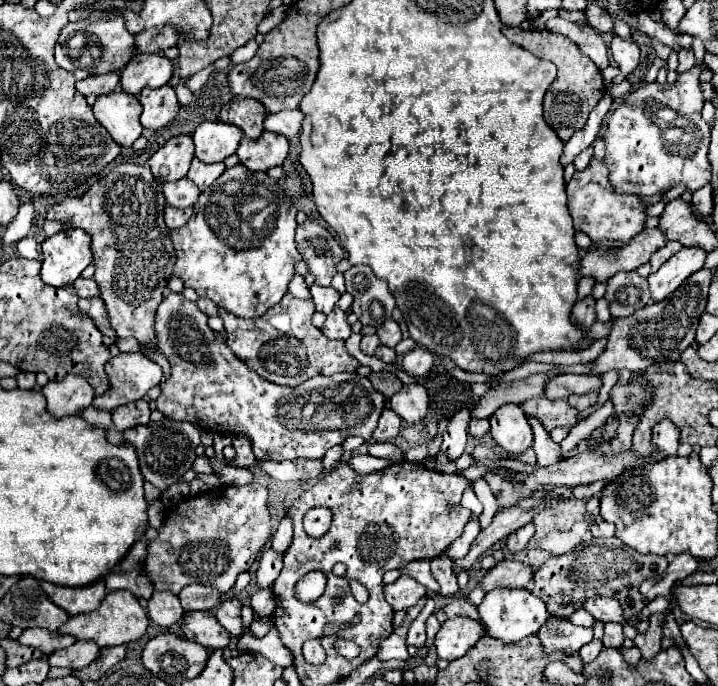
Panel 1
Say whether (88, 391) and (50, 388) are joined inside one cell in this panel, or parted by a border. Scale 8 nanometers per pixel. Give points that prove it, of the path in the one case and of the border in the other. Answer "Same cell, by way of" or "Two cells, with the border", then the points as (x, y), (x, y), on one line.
Same cell, by way of (71, 386)

